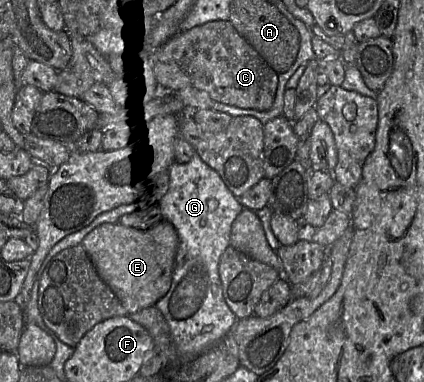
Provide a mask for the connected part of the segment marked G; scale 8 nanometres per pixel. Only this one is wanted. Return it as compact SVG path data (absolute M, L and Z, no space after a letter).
M196 153L186 164L173 163L168 170L167 180L167 189L157 207L161 213L161 220L170 223L176 229L179 246L171 287L155 306L163 314L170 327L177 350L177 364L184 364L219 345L238 320L224 299L219 276L219 262L224 251L230 246L232 225L245 208L228 189L219 174L204 163Z

